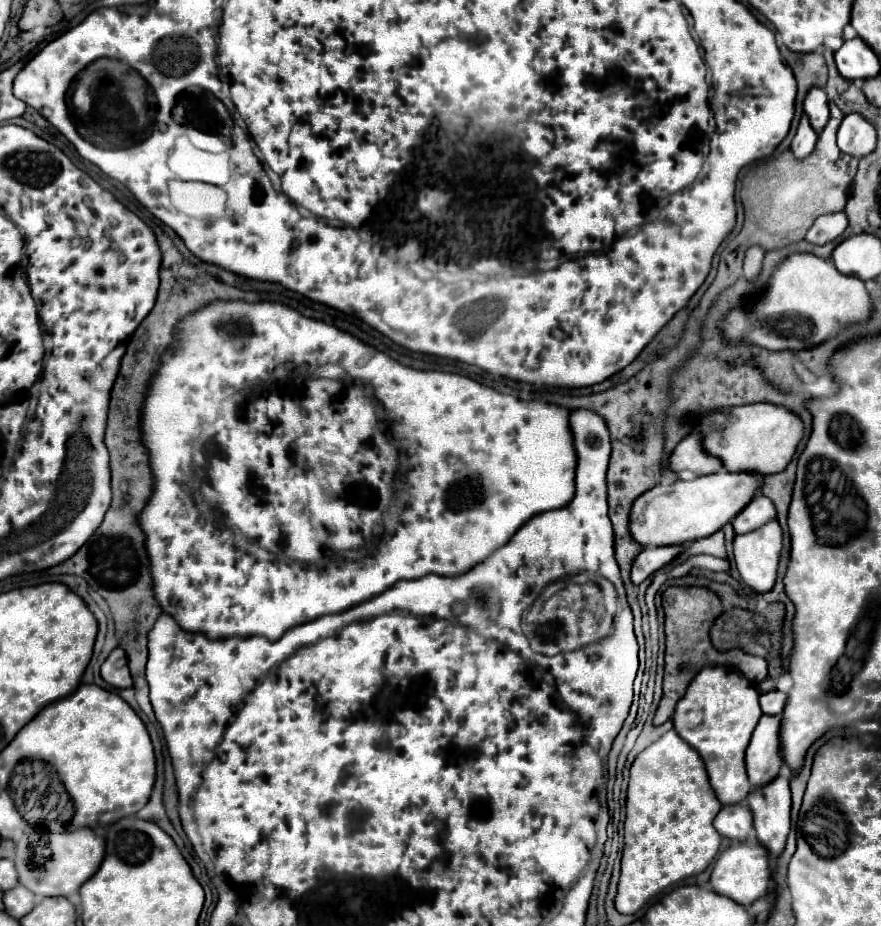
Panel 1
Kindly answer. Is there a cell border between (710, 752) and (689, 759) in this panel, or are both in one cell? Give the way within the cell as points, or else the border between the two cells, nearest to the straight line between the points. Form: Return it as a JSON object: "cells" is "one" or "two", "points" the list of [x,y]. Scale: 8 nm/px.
{"cells":"two","points":[[674,729],[689,746],[692,746],[701,755],[711,786],[722,805]]}

